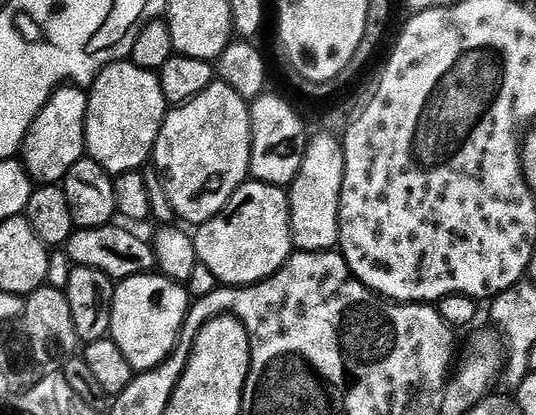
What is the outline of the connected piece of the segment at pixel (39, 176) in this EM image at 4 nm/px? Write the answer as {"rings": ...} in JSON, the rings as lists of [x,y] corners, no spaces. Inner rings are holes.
{"rings":[[[65,85],[58,87],[53,95],[46,101],[42,113],[30,127],[24,138],[22,148],[22,162],[30,173],[30,177],[40,185],[60,185],[63,184],[66,173],[78,165],[78,161],[85,158],[86,148],[84,145],[84,126],[86,125],[86,109],[88,108],[88,91],[85,88],[75,85]]]}

